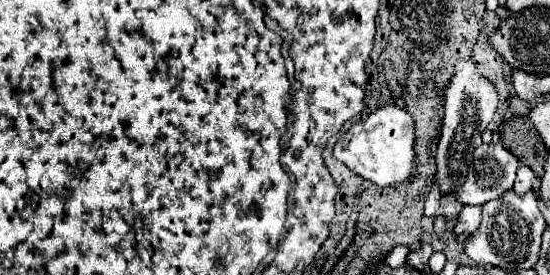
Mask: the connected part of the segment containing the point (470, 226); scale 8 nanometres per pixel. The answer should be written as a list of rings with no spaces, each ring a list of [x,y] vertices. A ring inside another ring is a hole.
[[[463,207],[459,213],[459,223],[455,225],[453,233],[455,237],[459,237],[461,233],[473,233],[479,227],[481,221],[481,207]]]

